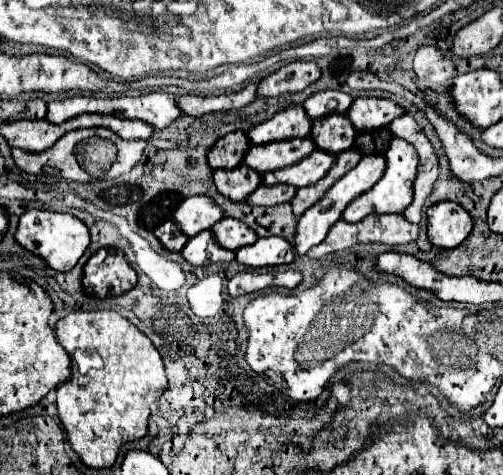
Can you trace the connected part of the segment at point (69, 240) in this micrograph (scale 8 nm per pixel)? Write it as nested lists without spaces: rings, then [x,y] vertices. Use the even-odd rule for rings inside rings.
[[[26,210],[20,218],[20,226],[16,230],[16,240],[26,250],[44,258],[50,268],[54,268],[58,272],[68,272],[76,266],[76,262],[88,248],[90,230],[80,218],[76,218],[72,214],[48,212],[48,210]]]

